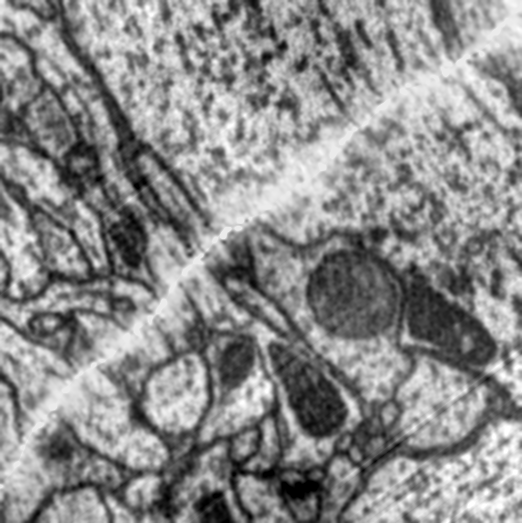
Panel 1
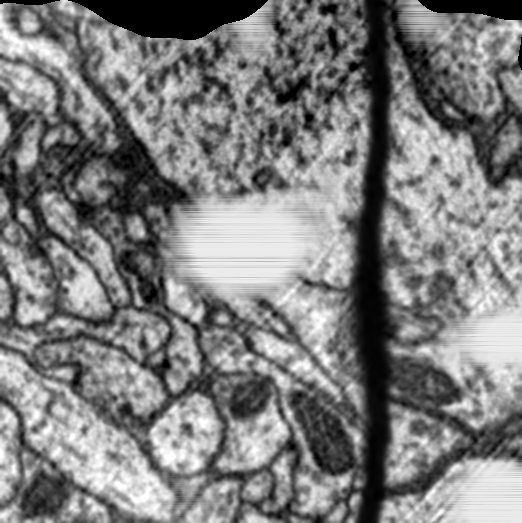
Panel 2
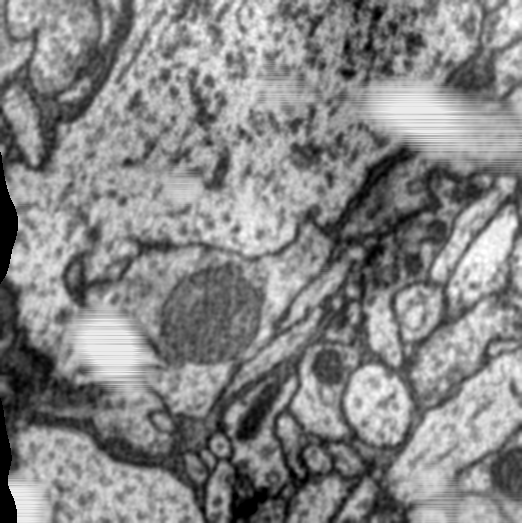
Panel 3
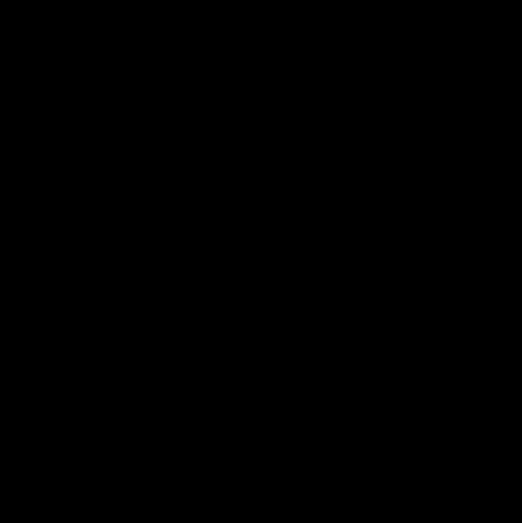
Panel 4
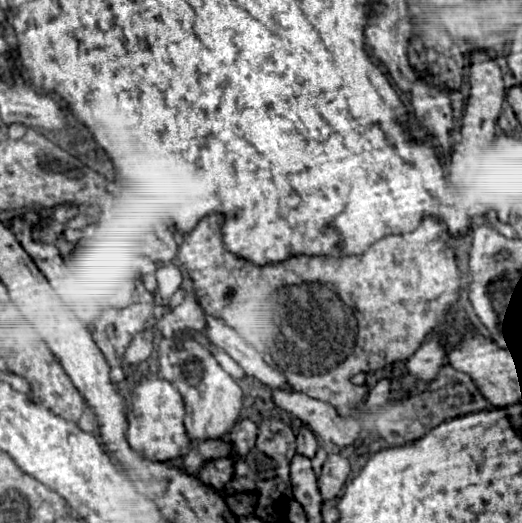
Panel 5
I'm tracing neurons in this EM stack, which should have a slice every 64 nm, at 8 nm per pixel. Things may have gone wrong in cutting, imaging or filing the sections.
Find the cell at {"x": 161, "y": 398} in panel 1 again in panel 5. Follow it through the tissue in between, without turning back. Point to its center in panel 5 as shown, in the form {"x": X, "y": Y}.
{"x": 156, "y": 418}

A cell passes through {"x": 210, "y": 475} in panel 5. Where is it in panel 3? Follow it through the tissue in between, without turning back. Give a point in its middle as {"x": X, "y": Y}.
{"x": 317, "y": 462}

